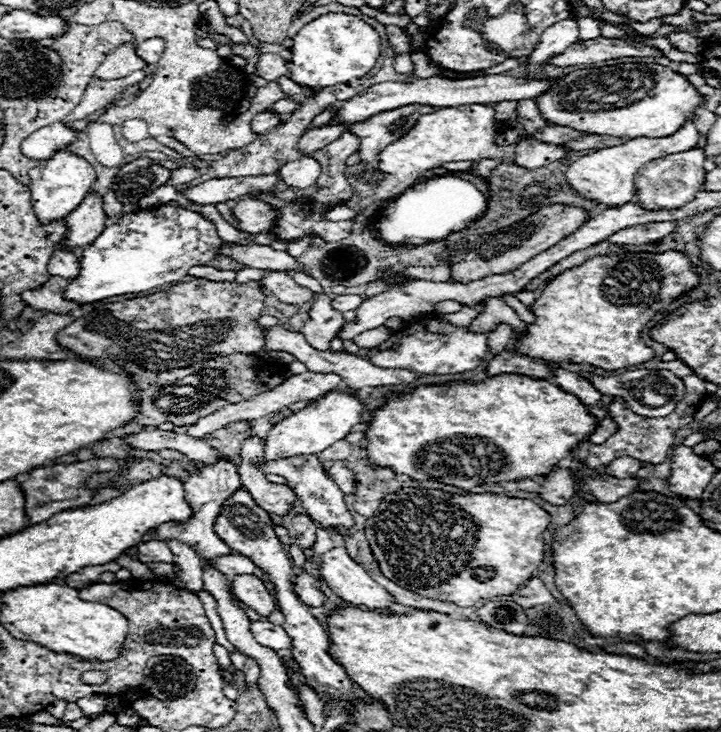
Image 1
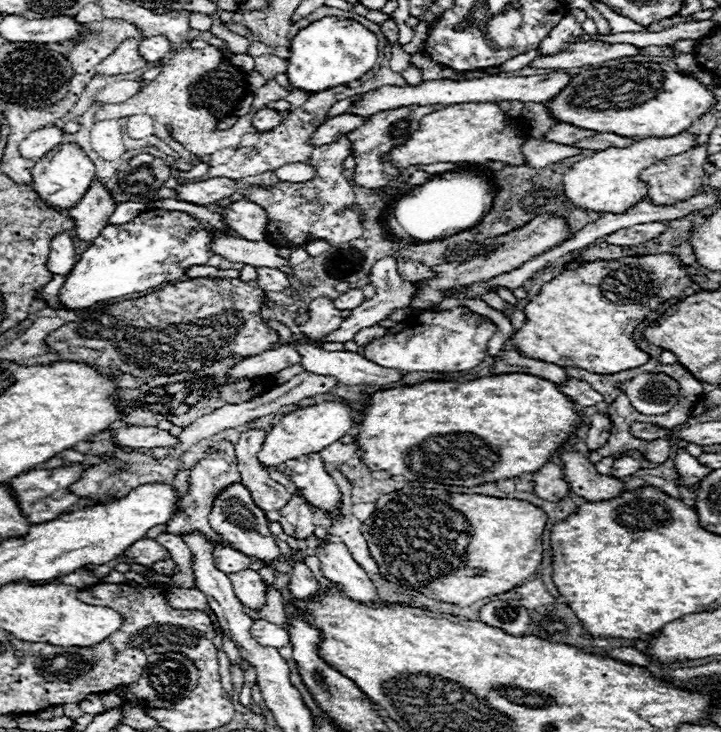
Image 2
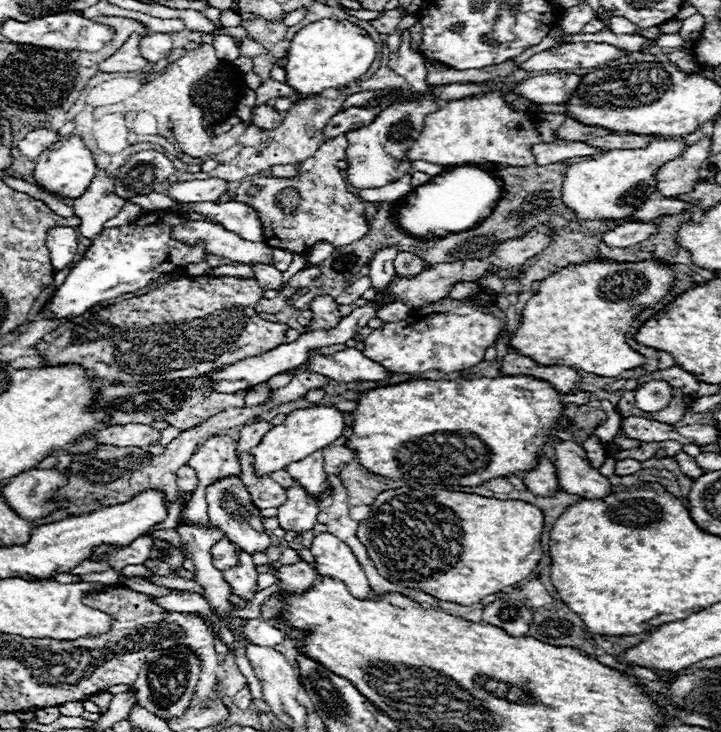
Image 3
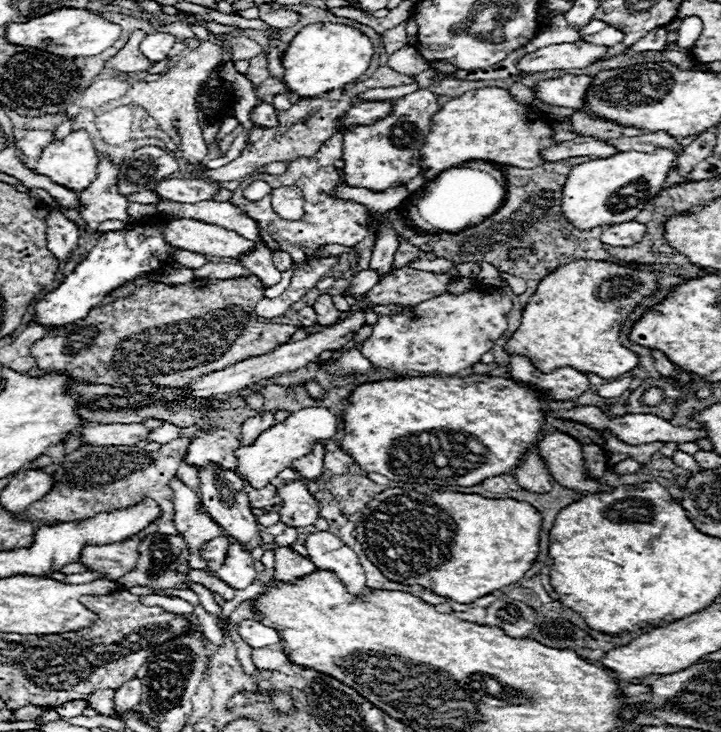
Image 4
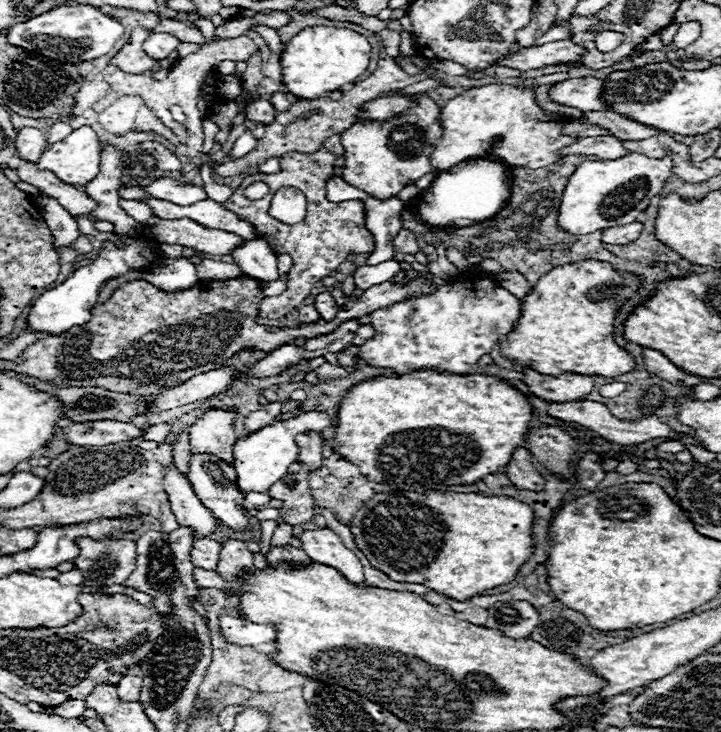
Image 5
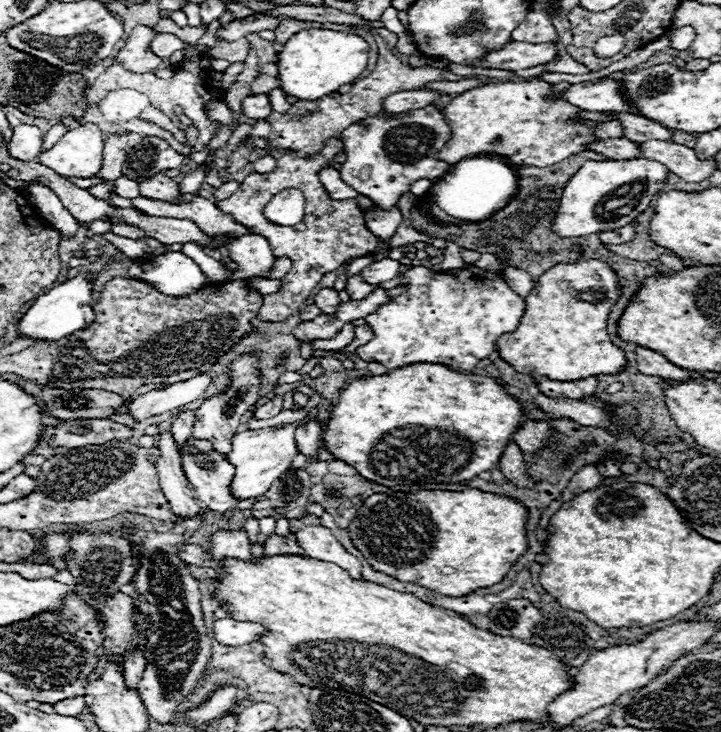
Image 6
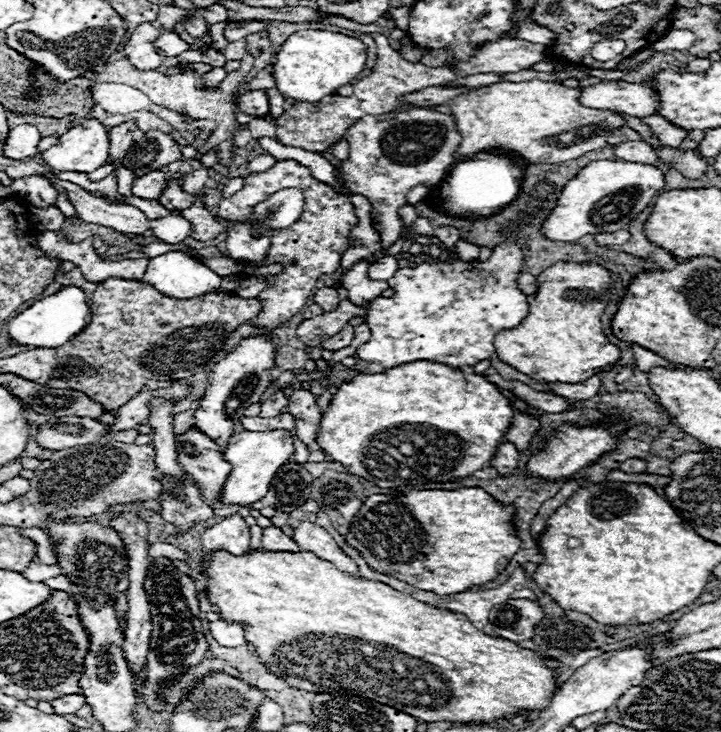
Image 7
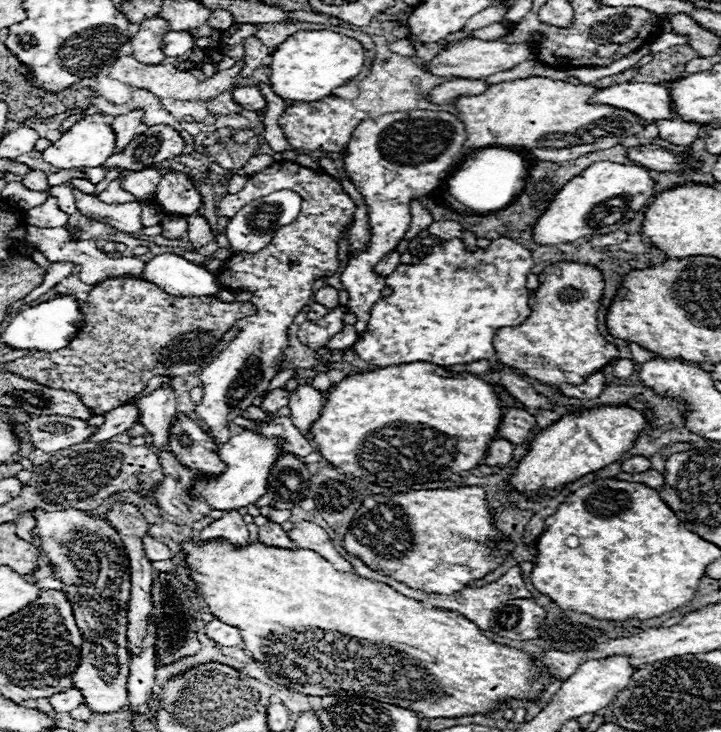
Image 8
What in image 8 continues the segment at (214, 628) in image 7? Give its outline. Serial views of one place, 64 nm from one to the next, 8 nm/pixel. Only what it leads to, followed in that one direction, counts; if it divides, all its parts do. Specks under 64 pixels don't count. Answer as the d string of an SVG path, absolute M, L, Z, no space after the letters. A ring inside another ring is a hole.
M216 618L208 624L204 624L204 634L206 634L206 638L214 640L218 646L240 646L242 644L240 630L236 626L224 624Z

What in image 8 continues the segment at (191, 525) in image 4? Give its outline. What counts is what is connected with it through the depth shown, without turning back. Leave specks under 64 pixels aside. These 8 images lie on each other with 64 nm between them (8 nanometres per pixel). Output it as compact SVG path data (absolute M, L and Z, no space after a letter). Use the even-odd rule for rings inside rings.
M162 384L154 392L136 400L138 406L138 422L146 428L148 434L154 436L156 446L168 444L168 428L176 416L176 392L170 384Z

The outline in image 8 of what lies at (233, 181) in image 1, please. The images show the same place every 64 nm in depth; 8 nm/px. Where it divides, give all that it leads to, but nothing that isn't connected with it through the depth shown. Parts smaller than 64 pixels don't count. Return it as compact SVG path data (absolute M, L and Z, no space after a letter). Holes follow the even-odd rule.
M154 168L122 170L118 180L120 180L122 190L130 192L138 200L148 200L148 198L152 198L152 194L154 194L154 190L160 182L160 172L154 170Z

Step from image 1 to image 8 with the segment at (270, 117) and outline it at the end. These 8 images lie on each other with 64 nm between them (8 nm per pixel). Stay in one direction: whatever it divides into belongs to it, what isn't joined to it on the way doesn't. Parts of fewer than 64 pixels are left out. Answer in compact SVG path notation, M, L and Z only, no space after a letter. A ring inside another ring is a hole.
M236 86L232 90L232 100L236 104L240 104L248 110L256 110L256 112L266 106L266 100L264 100L260 88L256 88L256 86Z

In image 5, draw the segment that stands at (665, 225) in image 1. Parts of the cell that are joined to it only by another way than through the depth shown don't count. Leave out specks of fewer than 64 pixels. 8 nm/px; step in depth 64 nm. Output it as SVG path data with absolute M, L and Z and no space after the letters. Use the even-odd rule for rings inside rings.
M632 222L628 226L616 226L616 228L610 228L610 230L602 230L602 242L604 244L616 244L616 246L630 244L640 236L640 230L642 230L640 222Z

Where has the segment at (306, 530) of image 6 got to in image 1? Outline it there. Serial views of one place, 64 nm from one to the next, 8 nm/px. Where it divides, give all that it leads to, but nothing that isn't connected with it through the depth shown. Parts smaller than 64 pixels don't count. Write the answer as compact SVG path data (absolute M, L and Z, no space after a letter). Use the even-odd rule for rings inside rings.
M344 546L320 554L320 562L320 572L338 598L372 610L386 610L392 604L392 596L348 556Z

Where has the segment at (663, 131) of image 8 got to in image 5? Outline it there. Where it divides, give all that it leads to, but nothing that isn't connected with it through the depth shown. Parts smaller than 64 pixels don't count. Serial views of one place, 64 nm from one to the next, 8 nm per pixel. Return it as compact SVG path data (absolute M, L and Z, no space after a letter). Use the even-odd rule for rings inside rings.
M588 112L582 118L582 122L600 124L600 126L608 128L614 138L620 138L620 140L644 140L644 138L658 136L662 132L658 128L640 124L640 122L632 120L632 118L616 114L616 112Z

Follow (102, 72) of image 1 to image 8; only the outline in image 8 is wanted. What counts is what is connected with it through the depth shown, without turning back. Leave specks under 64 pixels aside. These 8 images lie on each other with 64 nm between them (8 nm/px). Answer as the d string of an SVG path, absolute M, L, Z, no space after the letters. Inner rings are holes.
M162 18L144 20L130 40L132 56L144 64L160 64L164 60L160 42L166 32L170 32L170 26Z

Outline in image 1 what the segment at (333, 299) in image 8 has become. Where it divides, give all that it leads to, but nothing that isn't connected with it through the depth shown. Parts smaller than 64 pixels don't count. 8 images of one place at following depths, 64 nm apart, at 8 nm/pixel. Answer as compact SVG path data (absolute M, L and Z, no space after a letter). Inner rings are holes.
M320 294L310 306L310 320L300 328L300 334L316 350L330 350L330 342L336 332L344 326L342 314L332 308L332 300L326 294Z

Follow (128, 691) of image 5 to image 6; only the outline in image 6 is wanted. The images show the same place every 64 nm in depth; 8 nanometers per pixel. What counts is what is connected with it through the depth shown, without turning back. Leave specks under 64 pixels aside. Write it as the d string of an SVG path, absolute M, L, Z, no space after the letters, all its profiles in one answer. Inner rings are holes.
M134 648L128 650L124 654L124 678L128 686L136 686L144 674L144 666L146 666L146 658L144 658L144 650Z

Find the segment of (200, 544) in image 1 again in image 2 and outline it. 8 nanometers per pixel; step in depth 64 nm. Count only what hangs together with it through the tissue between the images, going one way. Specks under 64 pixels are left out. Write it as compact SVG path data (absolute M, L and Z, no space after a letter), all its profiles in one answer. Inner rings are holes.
M226 440L222 442L212 442L210 448L204 452L202 458L196 460L192 474L190 474L190 492L182 498L180 510L178 514L174 514L174 518L168 522L168 532L172 534L184 534L190 530L200 530L206 538L210 538L212 542L218 542L218 534L210 528L208 522L208 514L212 510L212 500L214 496L228 484L232 482L240 482L240 472L238 472L238 464L236 464L236 456L234 456L234 446Z

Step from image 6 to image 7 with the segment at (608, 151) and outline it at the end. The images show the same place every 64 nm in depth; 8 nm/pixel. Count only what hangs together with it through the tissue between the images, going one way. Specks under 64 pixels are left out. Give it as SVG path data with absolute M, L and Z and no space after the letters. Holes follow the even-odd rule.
M624 142L614 146L614 152L620 160L632 160L632 162L644 162L652 166L664 166L664 160L658 156L658 152L648 142Z

